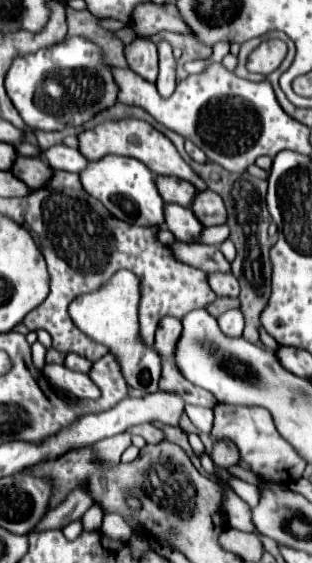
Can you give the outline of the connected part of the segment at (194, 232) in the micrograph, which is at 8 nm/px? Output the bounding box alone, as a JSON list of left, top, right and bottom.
[167,205,203,243]

